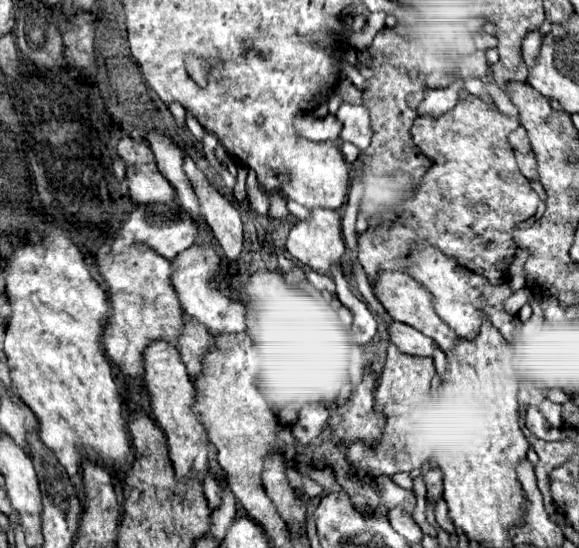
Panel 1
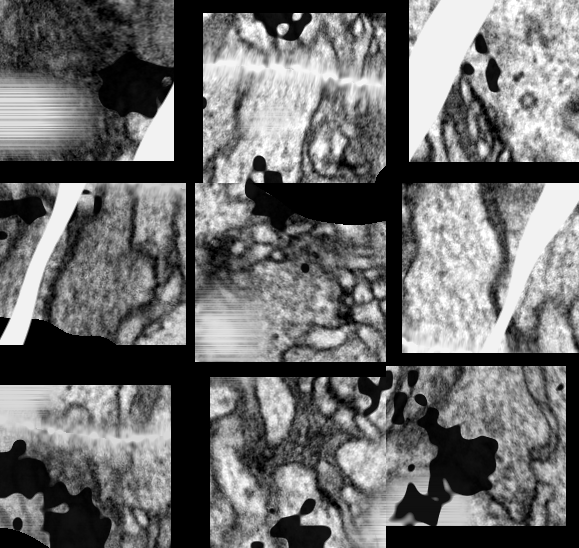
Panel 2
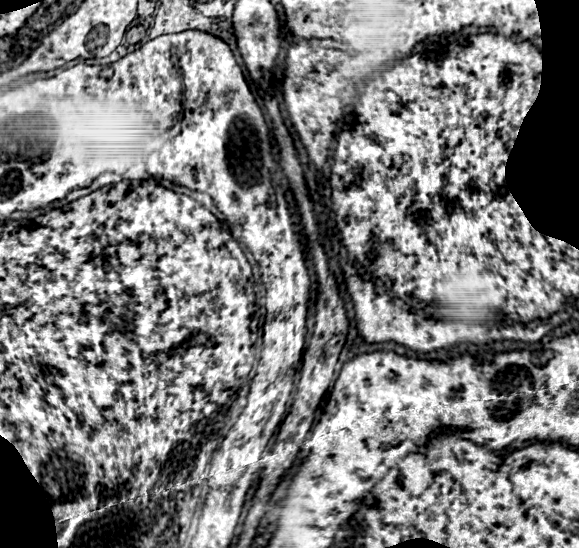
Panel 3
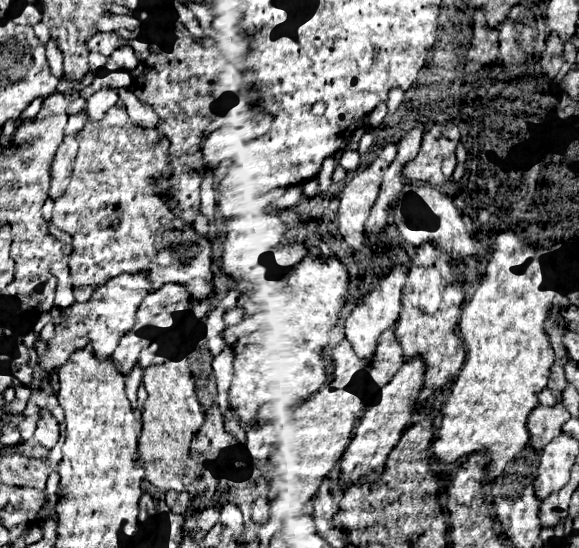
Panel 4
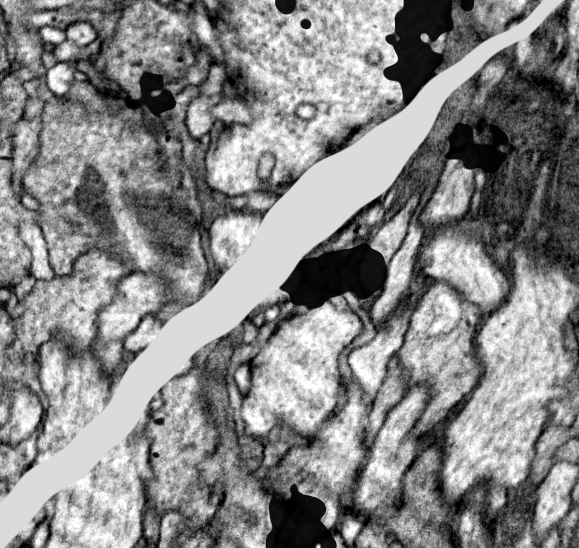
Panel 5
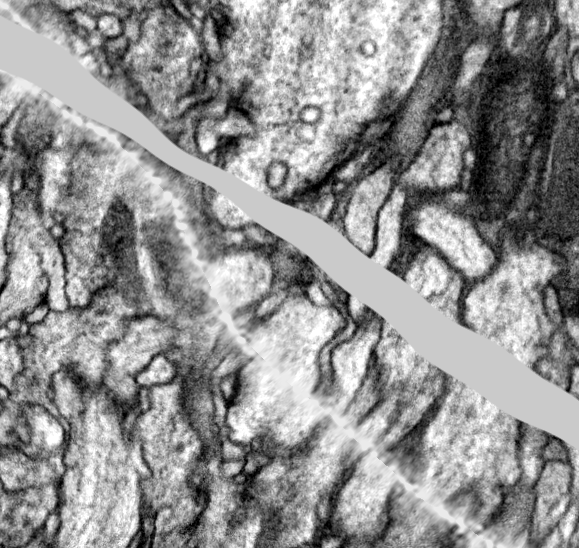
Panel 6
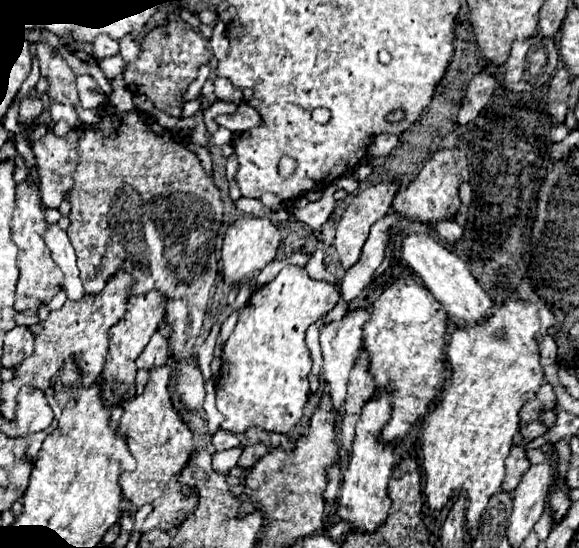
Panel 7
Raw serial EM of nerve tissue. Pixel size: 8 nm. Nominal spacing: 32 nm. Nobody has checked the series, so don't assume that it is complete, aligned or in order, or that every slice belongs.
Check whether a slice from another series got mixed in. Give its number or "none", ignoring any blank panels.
3

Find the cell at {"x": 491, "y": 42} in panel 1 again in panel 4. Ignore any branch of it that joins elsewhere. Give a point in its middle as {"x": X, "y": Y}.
{"x": 105, "y": 44}

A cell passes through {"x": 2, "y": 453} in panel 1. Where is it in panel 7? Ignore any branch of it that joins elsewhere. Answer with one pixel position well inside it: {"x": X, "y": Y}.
{"x": 528, "y": 497}

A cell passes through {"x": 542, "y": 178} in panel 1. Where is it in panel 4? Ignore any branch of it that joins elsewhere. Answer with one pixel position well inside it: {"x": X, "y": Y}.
{"x": 16, "y": 185}

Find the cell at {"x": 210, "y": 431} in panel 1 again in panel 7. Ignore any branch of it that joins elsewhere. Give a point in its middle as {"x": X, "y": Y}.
{"x": 287, "y": 486}

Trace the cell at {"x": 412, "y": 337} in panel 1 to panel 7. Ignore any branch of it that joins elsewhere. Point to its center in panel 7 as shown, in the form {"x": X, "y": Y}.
{"x": 156, "y": 353}

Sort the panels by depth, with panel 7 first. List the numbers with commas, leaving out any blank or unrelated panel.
7, 6, 5, 4, 2, 1

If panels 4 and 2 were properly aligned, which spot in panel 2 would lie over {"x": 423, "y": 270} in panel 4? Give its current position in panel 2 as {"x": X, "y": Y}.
{"x": 575, "y": 236}

